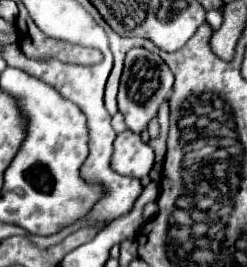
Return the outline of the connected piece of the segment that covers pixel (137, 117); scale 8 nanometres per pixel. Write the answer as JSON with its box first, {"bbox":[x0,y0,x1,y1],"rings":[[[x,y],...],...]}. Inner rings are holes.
{"bbox":[118,49,174,133],"rings":[[[130,49],[124,61],[124,71],[120,79],[120,91],[118,91],[118,109],[126,117],[126,125],[134,133],[142,133],[148,129],[148,123],[158,115],[158,107],[172,91],[174,75],[166,67],[166,63],[146,49]]]}

